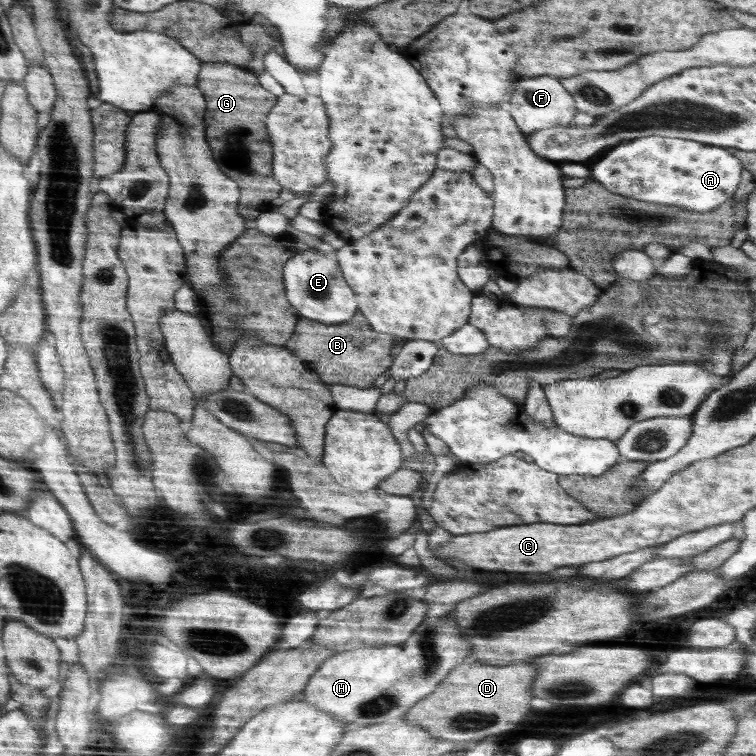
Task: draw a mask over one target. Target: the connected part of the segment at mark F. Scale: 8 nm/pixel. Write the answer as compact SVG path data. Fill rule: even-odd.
M550 75L518 78L507 103L516 126L526 135L556 125L571 126L572 118L578 111L574 106L574 97L562 87L560 79Z

